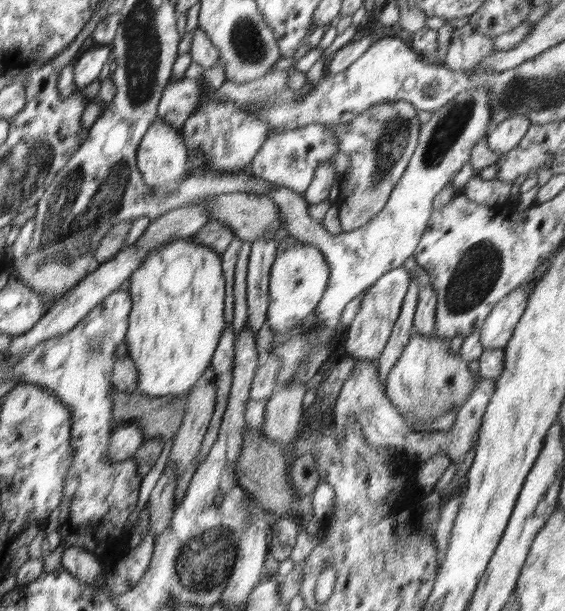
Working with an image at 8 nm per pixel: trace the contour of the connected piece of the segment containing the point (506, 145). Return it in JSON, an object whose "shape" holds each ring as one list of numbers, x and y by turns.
{"shape":[[516,115,503,120,487,134,489,148,499,154,513,150,518,147,530,125,527,116]]}

